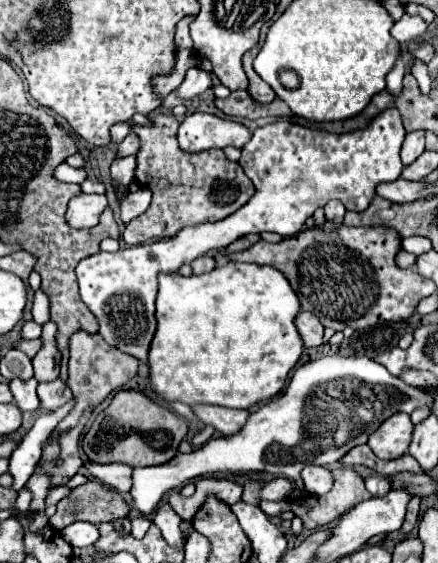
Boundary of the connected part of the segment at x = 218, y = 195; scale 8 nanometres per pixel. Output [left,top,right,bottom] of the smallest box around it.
[122,115,254,245]

